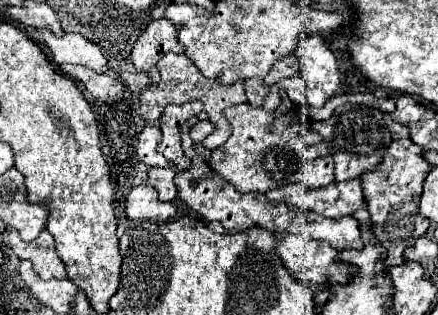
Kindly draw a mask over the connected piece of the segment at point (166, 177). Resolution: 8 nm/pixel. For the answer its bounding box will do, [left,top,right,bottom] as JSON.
[149,166,177,202]

